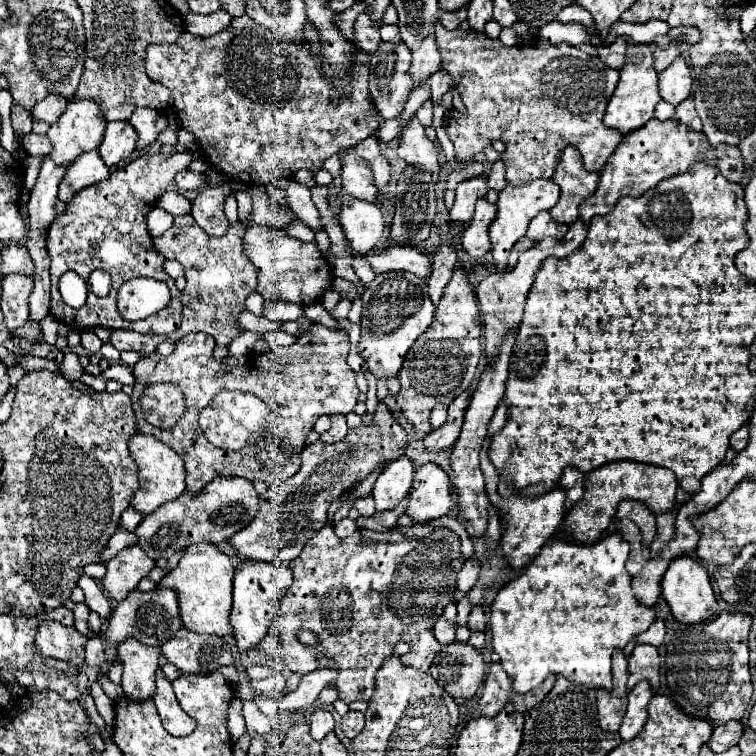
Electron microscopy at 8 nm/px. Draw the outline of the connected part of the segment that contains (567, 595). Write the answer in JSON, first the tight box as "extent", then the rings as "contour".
{"extent":[489,532,657,694],"contour":[[[615,532],[615,534],[611,534],[611,536],[607,536],[607,538],[603,538],[601,542],[593,544],[593,546],[577,544],[577,542],[569,544],[569,542],[565,542],[565,540],[553,540],[553,542],[545,544],[545,546],[541,548],[539,556],[535,556],[535,560],[525,568],[525,572],[523,572],[517,580],[509,582],[505,588],[501,588],[501,590],[497,592],[497,598],[495,598],[493,608],[491,608],[491,620],[489,620],[491,632],[493,632],[493,650],[501,656],[501,666],[503,666],[503,670],[507,672],[507,676],[513,676],[513,690],[515,690],[515,692],[525,694],[525,692],[535,690],[549,674],[555,674],[555,676],[561,674],[561,676],[565,676],[567,680],[579,682],[579,684],[583,684],[583,686],[587,686],[587,688],[593,688],[593,690],[599,690],[599,688],[611,690],[611,688],[613,688],[613,686],[611,686],[611,656],[613,656],[613,652],[615,652],[615,650],[623,650],[623,648],[627,646],[627,642],[629,642],[633,636],[645,632],[645,630],[657,620],[657,614],[653,612],[653,608],[643,606],[643,604],[633,596],[631,587],[632,577],[627,570],[625,570],[625,562],[627,562],[628,556],[629,544],[621,538],[619,532]]]}

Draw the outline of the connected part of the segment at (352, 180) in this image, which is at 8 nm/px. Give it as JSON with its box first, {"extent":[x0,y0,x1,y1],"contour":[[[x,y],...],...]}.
{"extent":[341,160,379,202],"contour":[[[355,160],[349,164],[343,162],[341,186],[347,194],[351,194],[353,198],[359,198],[359,200],[375,202],[375,198],[379,196],[379,190],[375,188],[373,172],[371,172],[369,164],[365,164],[363,160]]]}

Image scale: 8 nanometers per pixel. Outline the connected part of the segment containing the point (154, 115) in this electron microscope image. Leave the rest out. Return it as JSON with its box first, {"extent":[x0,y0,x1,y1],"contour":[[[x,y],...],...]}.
{"extent":[129,106,167,150],"contour":[[[141,106],[135,108],[129,122],[137,132],[137,150],[143,150],[151,142],[155,142],[159,132],[167,128],[167,120],[163,112],[155,112],[151,108],[141,108]]]}

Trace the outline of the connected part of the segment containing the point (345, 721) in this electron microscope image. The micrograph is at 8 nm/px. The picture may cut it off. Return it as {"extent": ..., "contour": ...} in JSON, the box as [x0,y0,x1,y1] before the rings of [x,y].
{"extent":[341,712,363,740],"contour":[[[347,712],[341,718],[341,730],[349,740],[353,740],[363,730],[363,712]]]}

